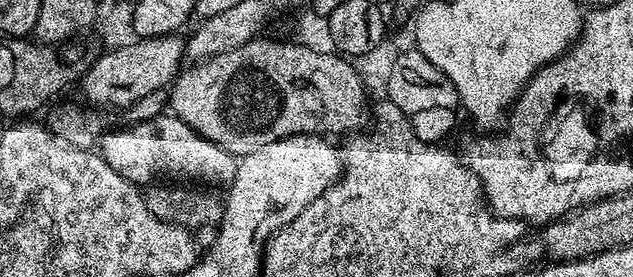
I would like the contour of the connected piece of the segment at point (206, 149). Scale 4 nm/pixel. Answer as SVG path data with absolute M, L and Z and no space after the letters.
M174 114L155 116L152 120L122 127L116 132L104 131L97 148L103 160L131 184L147 186L155 181L186 182L191 186L226 190L231 187L233 178L237 178L237 157L229 154L229 150L221 150L217 142L209 142L209 138L181 122L181 118Z

